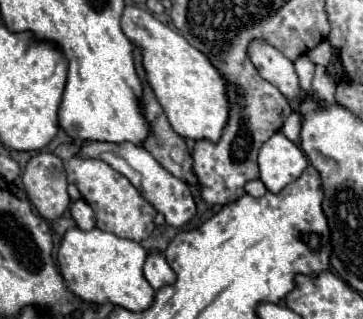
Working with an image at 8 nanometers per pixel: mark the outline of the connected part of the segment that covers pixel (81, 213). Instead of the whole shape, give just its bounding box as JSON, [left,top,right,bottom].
[70,199,96,231]

